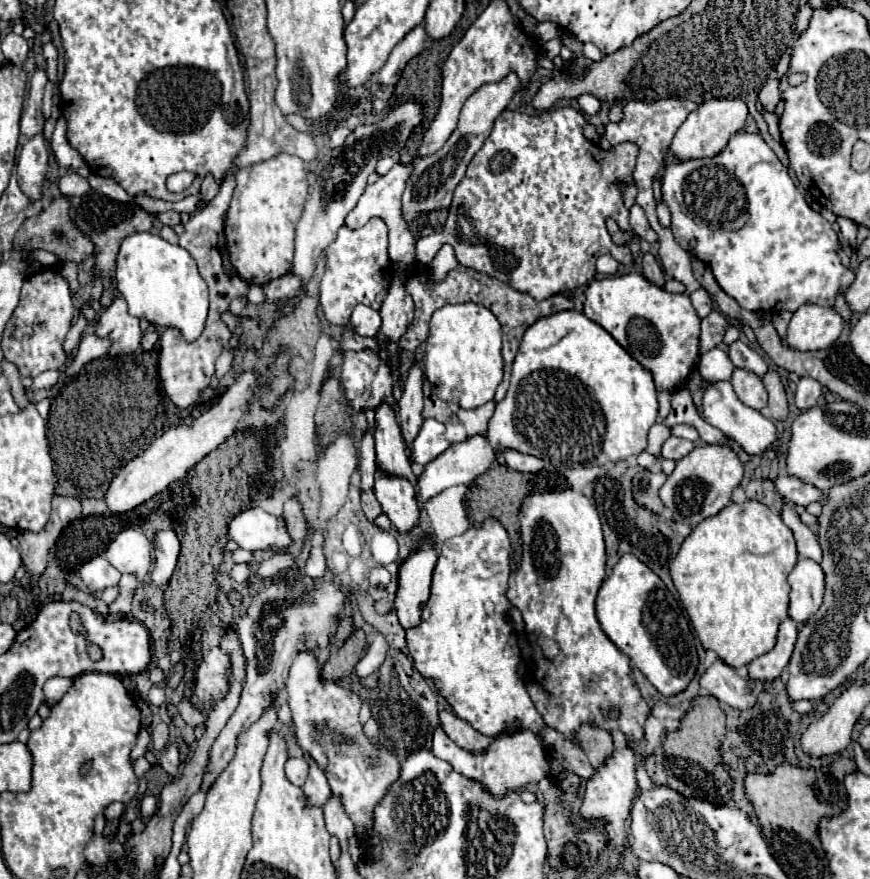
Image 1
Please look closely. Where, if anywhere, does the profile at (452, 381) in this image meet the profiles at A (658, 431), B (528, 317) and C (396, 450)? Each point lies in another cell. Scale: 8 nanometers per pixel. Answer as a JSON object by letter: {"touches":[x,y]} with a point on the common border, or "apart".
{"A":"apart","B":{"touches":[478,304]},"C":"apart"}

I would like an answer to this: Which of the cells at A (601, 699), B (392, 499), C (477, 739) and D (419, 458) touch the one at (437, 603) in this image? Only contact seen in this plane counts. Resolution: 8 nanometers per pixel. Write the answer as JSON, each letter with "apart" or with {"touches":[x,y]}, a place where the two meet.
{"A":{"touches":[534,703]},"B":"apart","C":{"touches":[470,724]},"D":"apart"}

